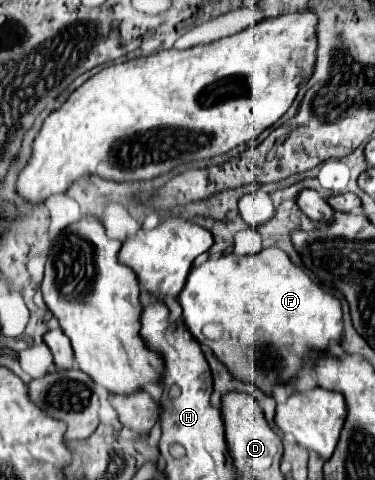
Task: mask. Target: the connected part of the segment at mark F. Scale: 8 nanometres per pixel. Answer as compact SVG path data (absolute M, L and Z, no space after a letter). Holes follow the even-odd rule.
M265 248L249 256L225 254L219 258L209 258L207 262L191 270L187 284L179 292L177 300L183 308L183 324L187 326L187 330L201 344L209 346L235 378L249 380L265 392L271 392L277 382L295 378L307 350L313 348L325 352L331 340L341 340L343 336L343 312L339 300L313 282L305 270L295 266L289 256L279 248ZM207 324L219 326L221 338L213 340L205 336L203 330Z

